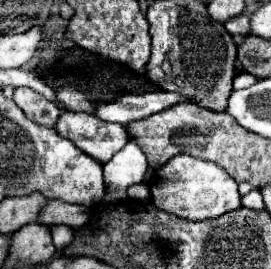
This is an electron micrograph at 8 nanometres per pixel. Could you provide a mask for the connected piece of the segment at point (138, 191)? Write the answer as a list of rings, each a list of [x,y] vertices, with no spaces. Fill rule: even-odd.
[[[138,183],[138,185],[132,185],[128,189],[128,197],[130,199],[136,199],[136,201],[148,201],[150,199],[150,189],[146,183]]]

